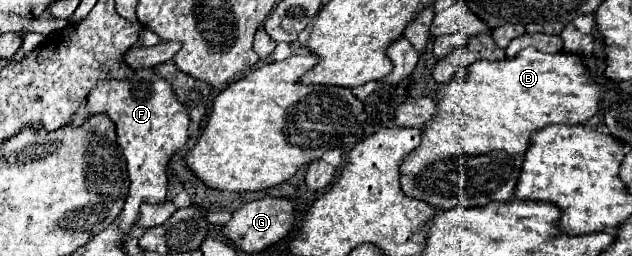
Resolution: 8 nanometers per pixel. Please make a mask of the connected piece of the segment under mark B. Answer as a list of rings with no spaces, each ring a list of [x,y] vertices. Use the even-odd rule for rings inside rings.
[[[524,48],[516,58],[504,58],[500,62],[476,62],[476,64],[470,64],[464,70],[458,70],[458,74],[452,78],[452,82],[448,82],[444,86],[444,92],[436,94],[436,106],[438,106],[438,112],[436,116],[432,116],[432,120],[424,126],[422,130],[422,142],[416,150],[410,152],[410,156],[404,158],[402,166],[400,166],[400,188],[406,196],[410,198],[416,198],[416,200],[422,200],[426,202],[428,206],[436,208],[436,210],[448,210],[448,208],[454,208],[454,206],[464,206],[464,208],[472,208],[472,206],[484,206],[488,202],[508,202],[514,194],[514,186],[518,182],[518,176],[520,176],[520,166],[522,166],[522,160],[524,160],[524,154],[528,150],[528,144],[530,144],[530,134],[534,130],[540,130],[548,124],[584,124],[588,118],[592,118],[596,112],[598,112],[598,106],[600,106],[600,96],[604,94],[604,88],[600,84],[596,84],[596,80],[592,78],[590,70],[586,68],[586,64],[582,62],[580,56],[576,54],[564,54],[564,52],[558,52],[558,54],[542,54],[538,52],[536,48]]]

